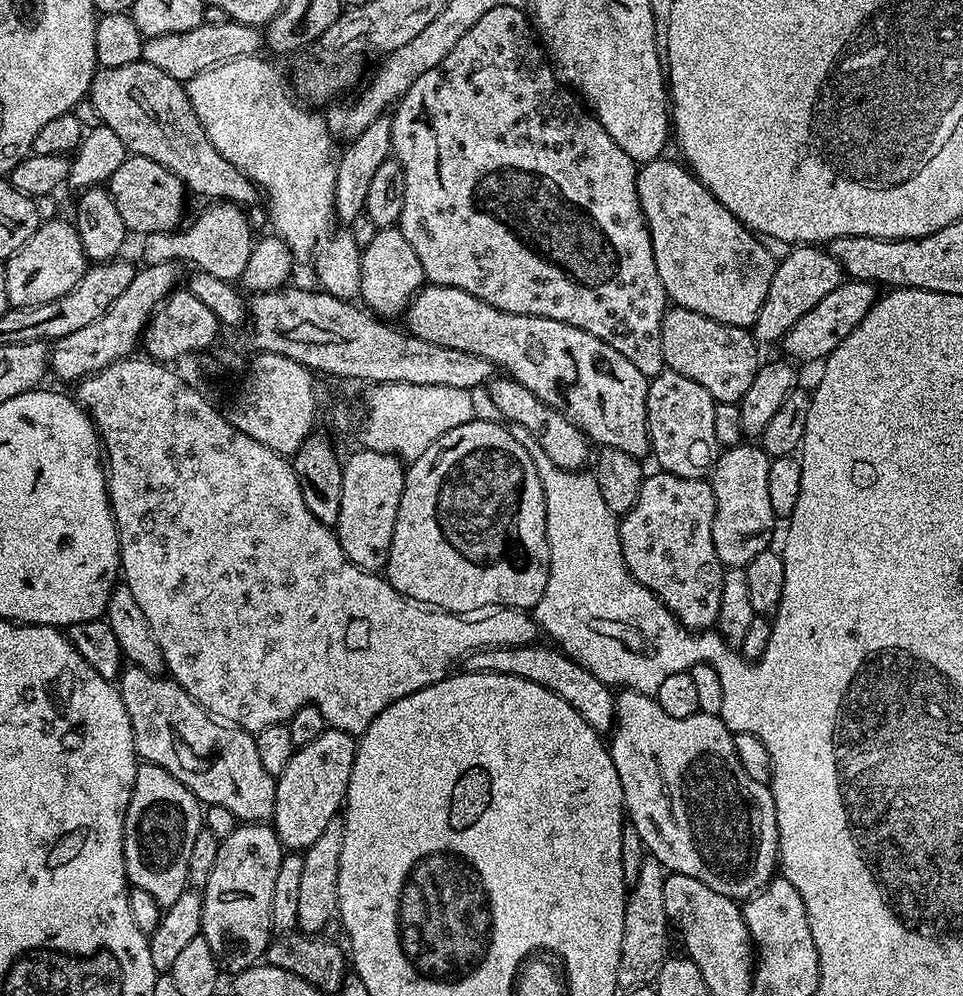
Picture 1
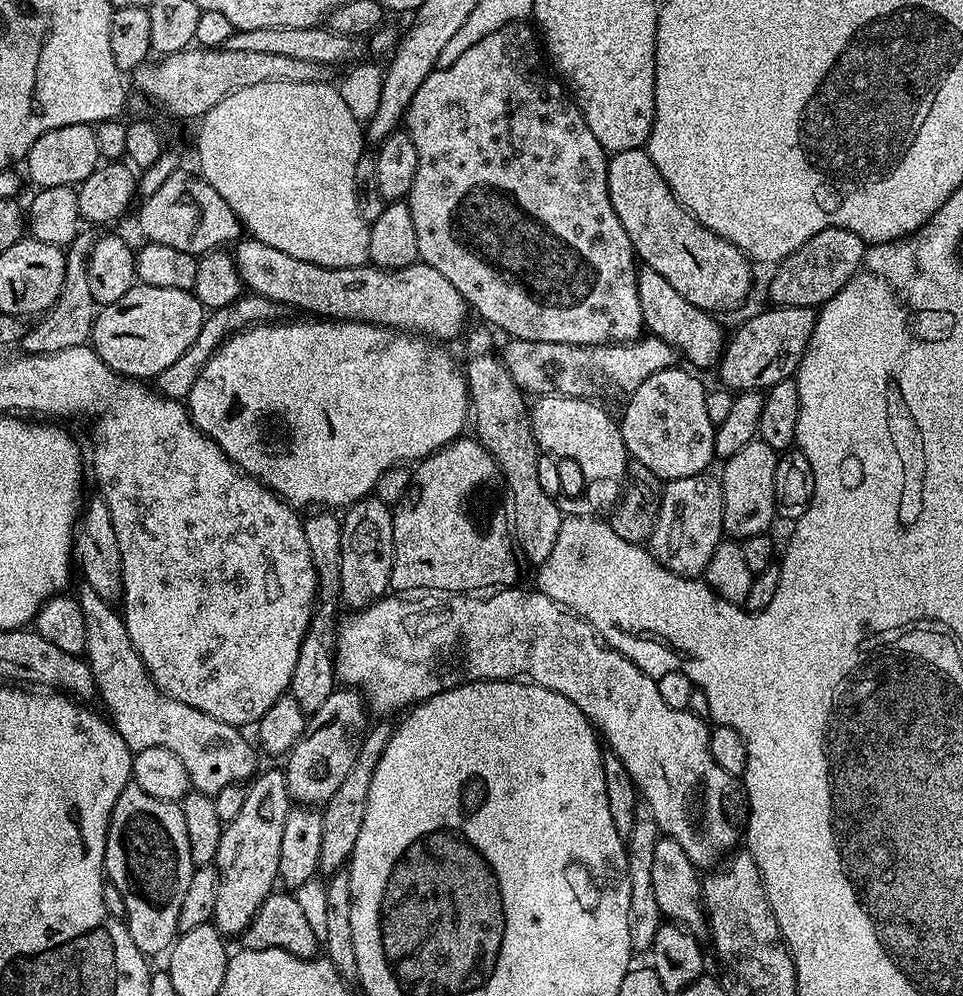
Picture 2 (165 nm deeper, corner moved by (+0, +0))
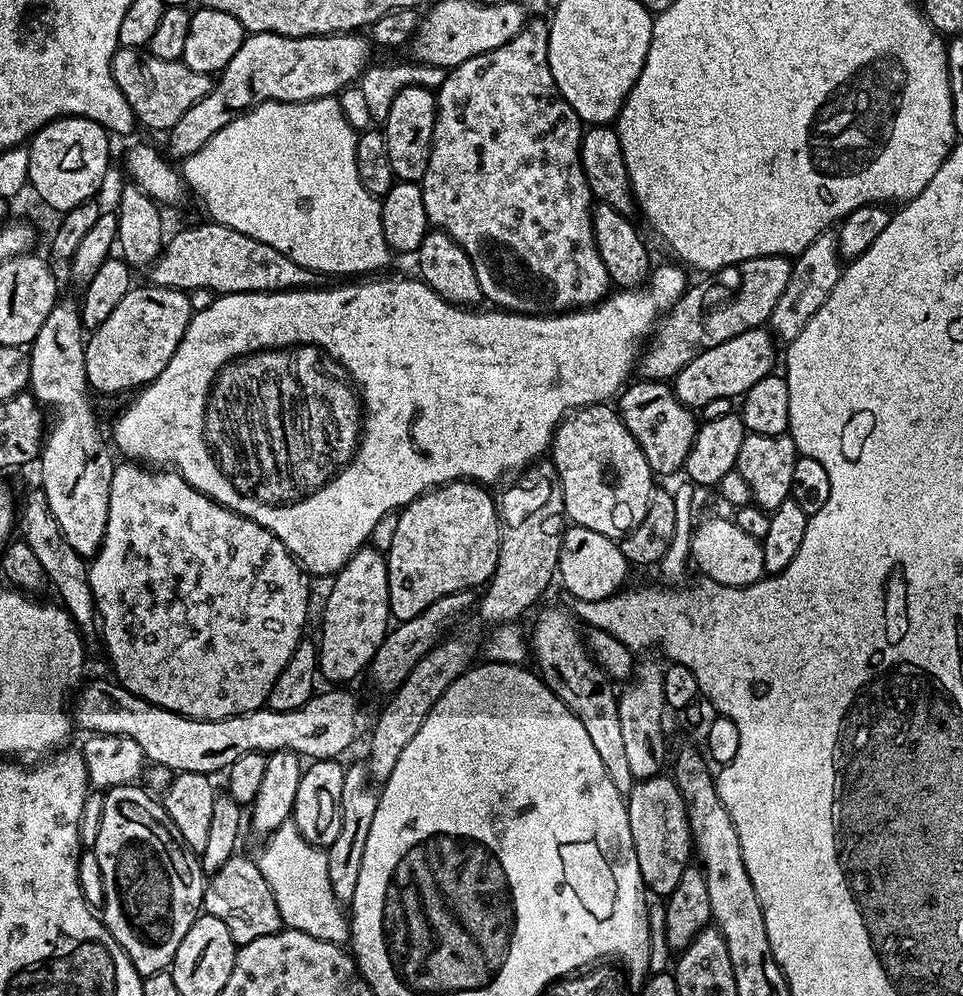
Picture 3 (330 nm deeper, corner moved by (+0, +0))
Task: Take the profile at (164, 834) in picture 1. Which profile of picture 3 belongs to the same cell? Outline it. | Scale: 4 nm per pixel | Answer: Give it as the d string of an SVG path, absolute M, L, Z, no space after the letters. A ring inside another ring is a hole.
M135 783L116 785L103 793L104 805L100 808L100 821L96 824L96 845L98 870L102 870L104 906L102 919L110 930L114 942L126 950L134 970L141 978L171 969L174 954L186 938L186 930L194 926L196 917L204 907L204 885L206 873L200 861L184 847L176 834L163 803Z

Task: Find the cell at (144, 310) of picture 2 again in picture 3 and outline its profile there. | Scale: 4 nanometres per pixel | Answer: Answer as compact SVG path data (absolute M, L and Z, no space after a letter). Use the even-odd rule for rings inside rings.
M133 286L118 302L118 307L102 322L102 326L91 329L87 337L84 353L86 354L86 378L88 387L93 393L96 392L124 392L127 388L139 390L149 384L162 370L166 370L166 362L174 358L174 350L182 342L182 338L188 329L188 323L192 320L192 307L190 306L190 295L181 292L179 288L157 288L147 286L140 288Z

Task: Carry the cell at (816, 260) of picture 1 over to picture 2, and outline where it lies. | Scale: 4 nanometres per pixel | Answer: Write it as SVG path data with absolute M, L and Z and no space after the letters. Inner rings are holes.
M827 228L822 230L822 234L814 234L810 242L798 246L794 254L779 261L777 272L772 276L772 285L768 288L772 295L771 303L782 308L802 306L819 309L827 300L834 300L846 282L854 278L864 263L865 251L866 242L862 237L845 228Z

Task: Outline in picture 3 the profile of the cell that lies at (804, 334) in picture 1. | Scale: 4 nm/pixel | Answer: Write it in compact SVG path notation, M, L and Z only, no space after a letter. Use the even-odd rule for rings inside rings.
M764 326L746 330L746 334L738 334L738 338L730 338L730 342L722 342L722 346L710 346L710 350L698 354L698 358L694 358L690 362L686 362L686 366L682 366L682 370L674 378L674 395L685 408L693 410L702 410L706 406L706 402L714 402L714 398L732 400L743 397L744 392L750 390L750 386L754 386L754 382L758 382L758 378L766 378L775 369L772 368L775 364L777 367L776 347L778 347L777 341L771 331Z

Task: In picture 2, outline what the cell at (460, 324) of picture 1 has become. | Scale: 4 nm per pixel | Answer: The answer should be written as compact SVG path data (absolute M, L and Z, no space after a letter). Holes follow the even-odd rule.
M241 238L235 242L234 259L240 283L249 293L272 300L278 306L284 307L285 304L288 308L301 308L304 311L301 313L311 314L316 318L380 324L383 328L398 328L401 332L419 334L437 342L449 342L460 331L465 331L464 322L470 317L468 304L462 294L458 294L458 290L450 286L450 281L442 278L442 274L438 274L434 266L419 262L405 268L377 268L371 263L345 268L314 266L314 262L302 262L302 258L294 258L282 250L274 250L274 246L266 246L266 242L251 238Z

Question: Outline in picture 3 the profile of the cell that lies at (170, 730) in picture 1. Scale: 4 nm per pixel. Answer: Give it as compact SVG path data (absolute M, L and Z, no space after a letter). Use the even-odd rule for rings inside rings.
M35 491L30 493L19 505L19 535L26 542L26 546L30 546L30 550L34 550L38 563L42 565L47 583L50 588L52 584L53 590L60 595L58 597L59 603L72 615L72 621L76 627L81 630L95 629L98 617L96 603L88 581L88 564L85 557L79 556L74 550L74 546L70 546L70 542L66 542L66 538L62 538L62 526L58 526L54 514L50 514L50 506L46 502L43 491Z

